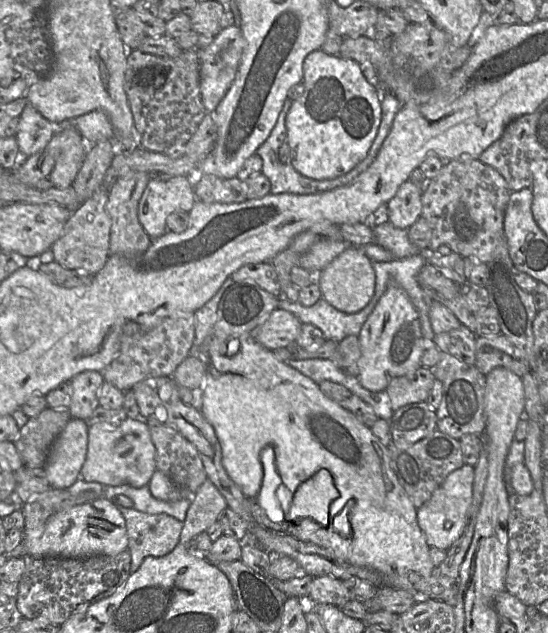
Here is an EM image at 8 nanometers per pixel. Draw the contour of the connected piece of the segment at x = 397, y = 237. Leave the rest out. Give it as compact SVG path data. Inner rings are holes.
M390 222L371 227L375 244L388 250L394 259L405 259L420 254L420 251L410 242L407 230L399 229Z

